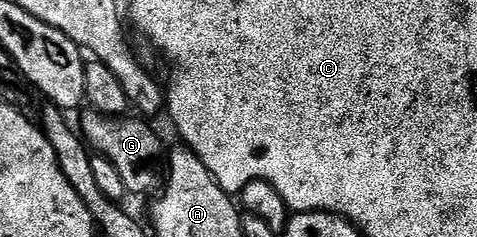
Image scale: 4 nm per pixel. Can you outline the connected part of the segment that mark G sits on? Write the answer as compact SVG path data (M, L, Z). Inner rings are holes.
M88 110L80 120L79 131L93 153L105 156L110 162L114 162L114 168L118 170L118 174L122 174L122 182L126 182L128 191L133 197L136 195L152 198L162 188L162 172L161 169L160 172L156 169L156 159L160 155L161 157L165 155L164 148L160 145L159 134L148 125L151 123L147 119L128 119Z

